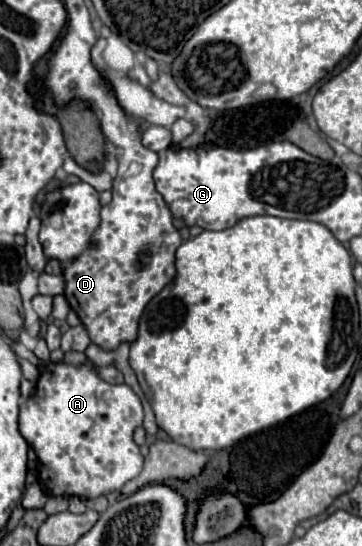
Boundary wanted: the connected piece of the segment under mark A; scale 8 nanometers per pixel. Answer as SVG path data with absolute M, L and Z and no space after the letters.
M91 360L79 364L79 366L71 366L65 362L59 364L51 364L39 378L35 394L27 400L21 402L21 410L19 410L19 430L23 434L23 438L29 442L29 446L33 446L37 460L39 460L39 476L41 476L41 484L47 488L47 492L55 494L55 496L79 496L79 498L97 498L103 494L109 494L113 490L121 490L125 482L133 480L141 470L143 470L143 456L139 452L139 446L133 442L133 430L137 426L143 424L143 406L137 398L137 394L127 386L127 384L107 384L105 380L99 378L99 374L95 372L95 366L91 364Z

